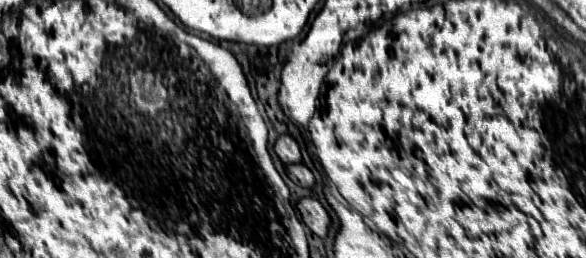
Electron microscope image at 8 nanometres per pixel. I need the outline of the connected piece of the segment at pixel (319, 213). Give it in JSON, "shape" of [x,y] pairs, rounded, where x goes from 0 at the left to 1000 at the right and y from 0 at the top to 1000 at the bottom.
{"shape":[[[515,767],[505,798],[512,814],[515,860],[546,922],[560,915],[560,891],[567,876],[567,845],[560,837],[556,806],[539,767]]]}

